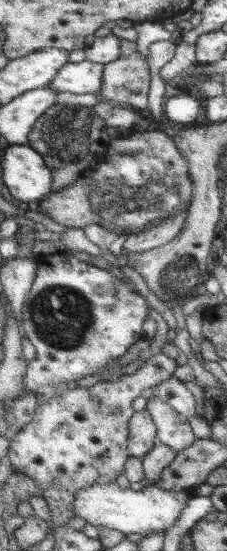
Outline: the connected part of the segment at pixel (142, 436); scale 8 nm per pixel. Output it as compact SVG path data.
M148 409L134 413L129 420L129 456L141 459L157 441L157 425Z

